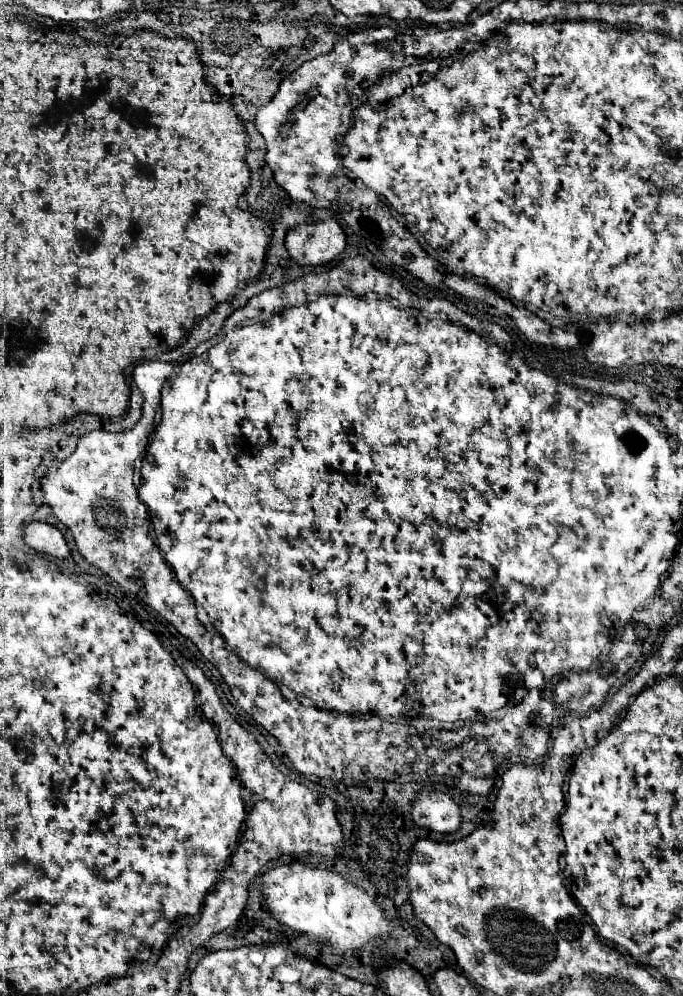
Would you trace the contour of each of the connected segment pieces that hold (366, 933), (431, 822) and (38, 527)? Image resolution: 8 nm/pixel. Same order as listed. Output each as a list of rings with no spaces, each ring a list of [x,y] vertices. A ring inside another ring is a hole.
[[[299,863],[275,867],[263,875],[263,891],[273,917],[287,923],[295,931],[307,933],[313,941],[333,945],[333,953],[343,957],[357,955],[367,941],[389,935],[393,929],[391,921],[385,917],[385,911],[363,889],[331,871],[311,869]],[[335,901],[345,905],[345,909],[339,909]]]
[[[421,791],[413,799],[411,819],[419,827],[427,827],[437,833],[453,833],[461,825],[459,807],[453,799],[441,791]]]
[[[41,521],[25,523],[23,541],[39,553],[47,553],[47,555],[59,557],[59,559],[69,557],[69,547],[67,547],[63,533],[49,523],[41,523]]]

